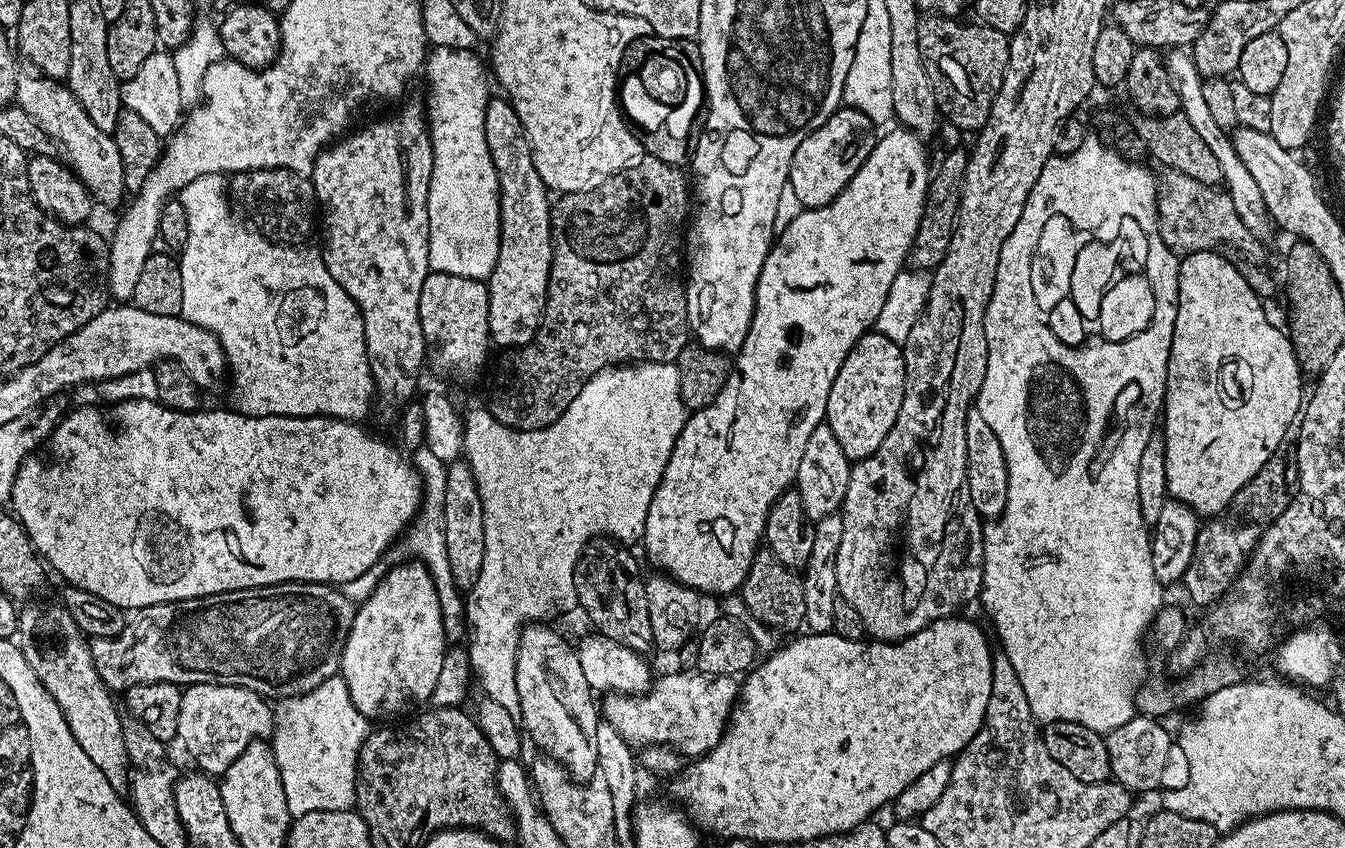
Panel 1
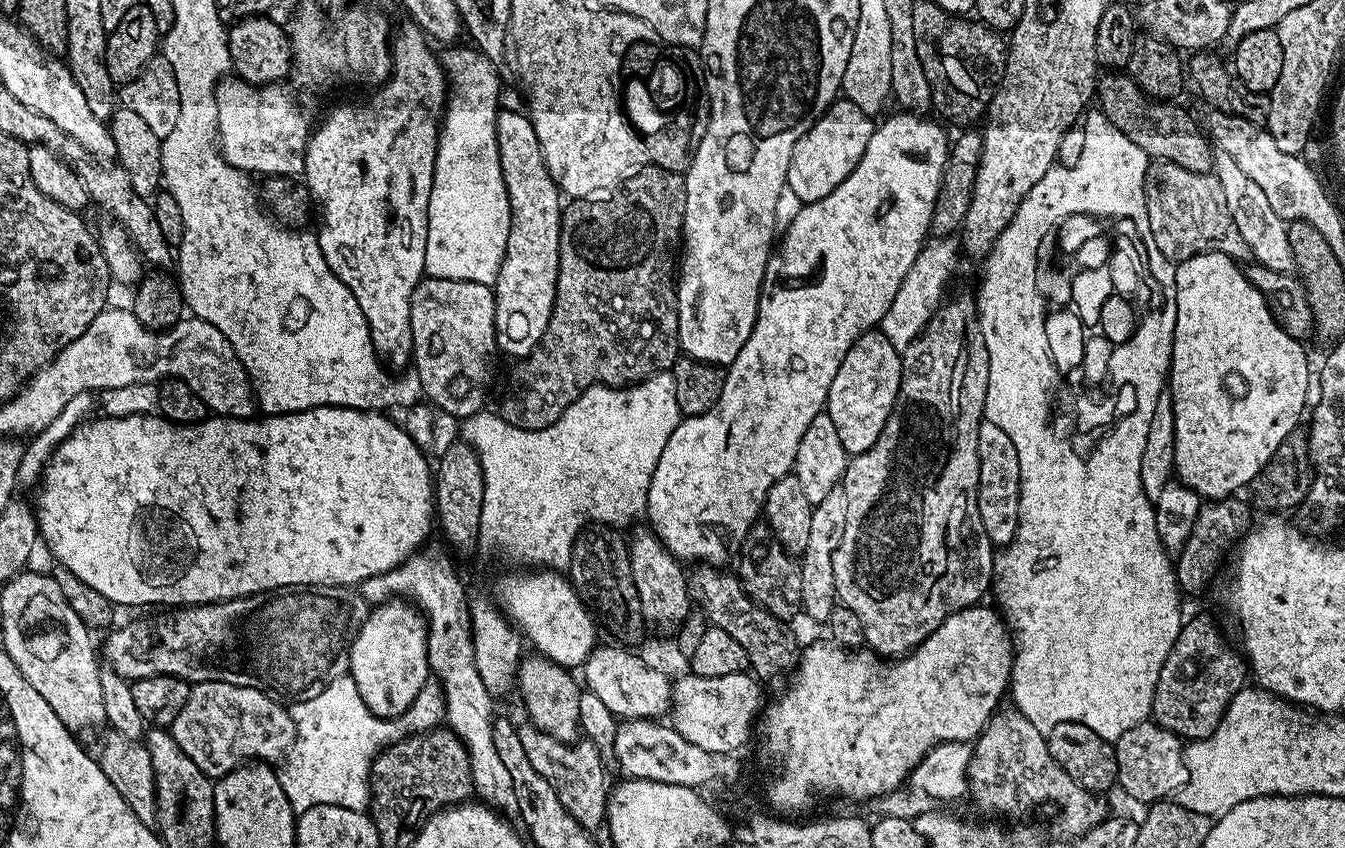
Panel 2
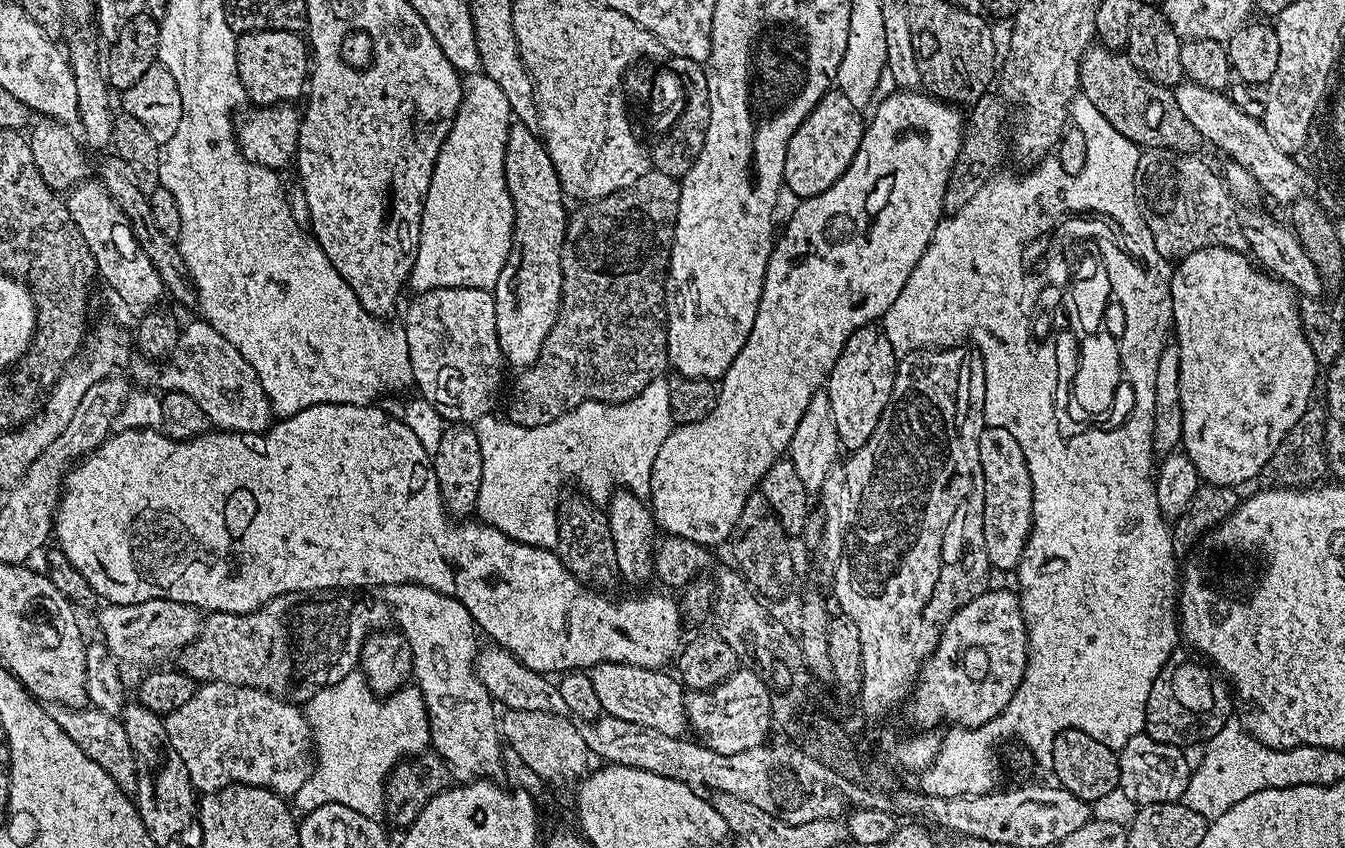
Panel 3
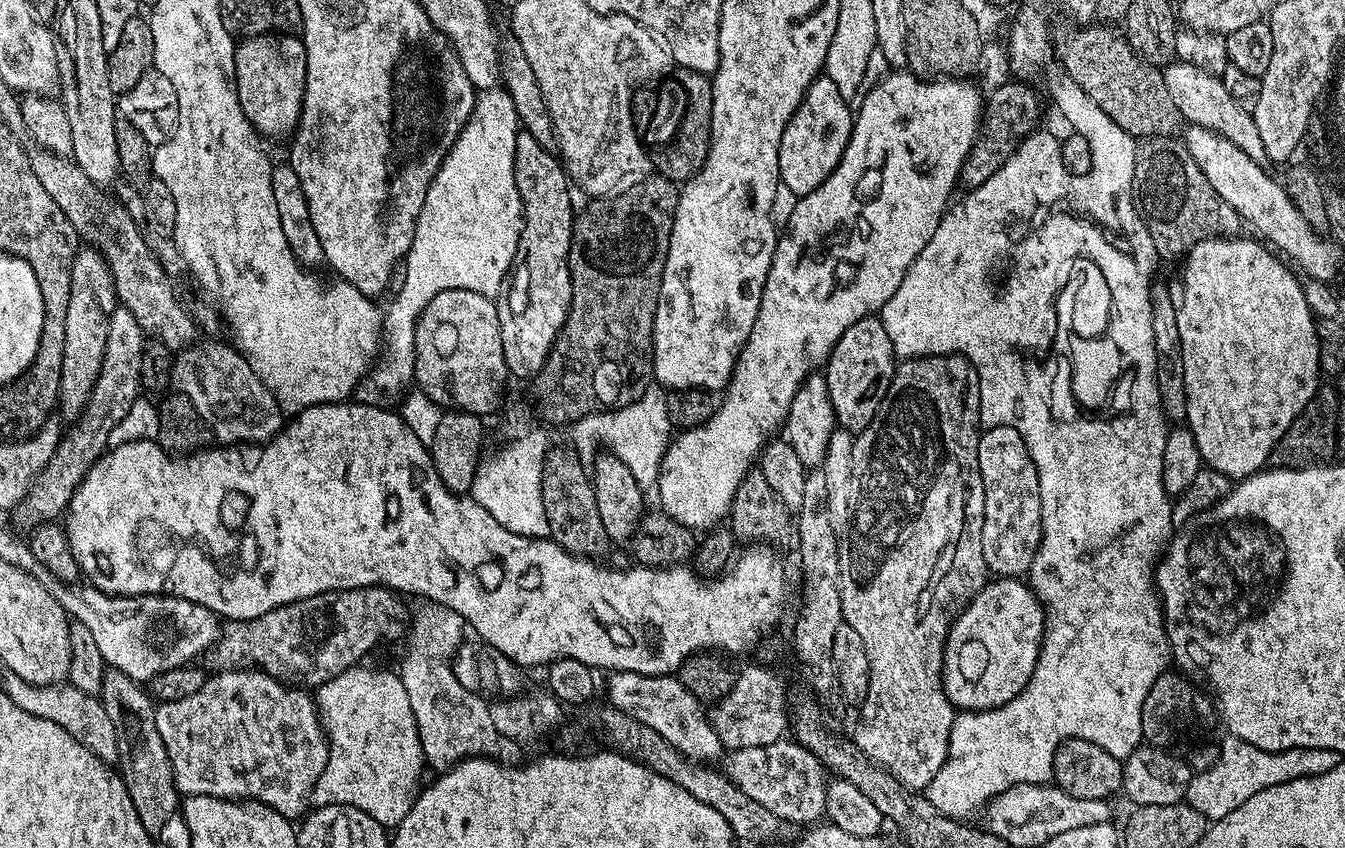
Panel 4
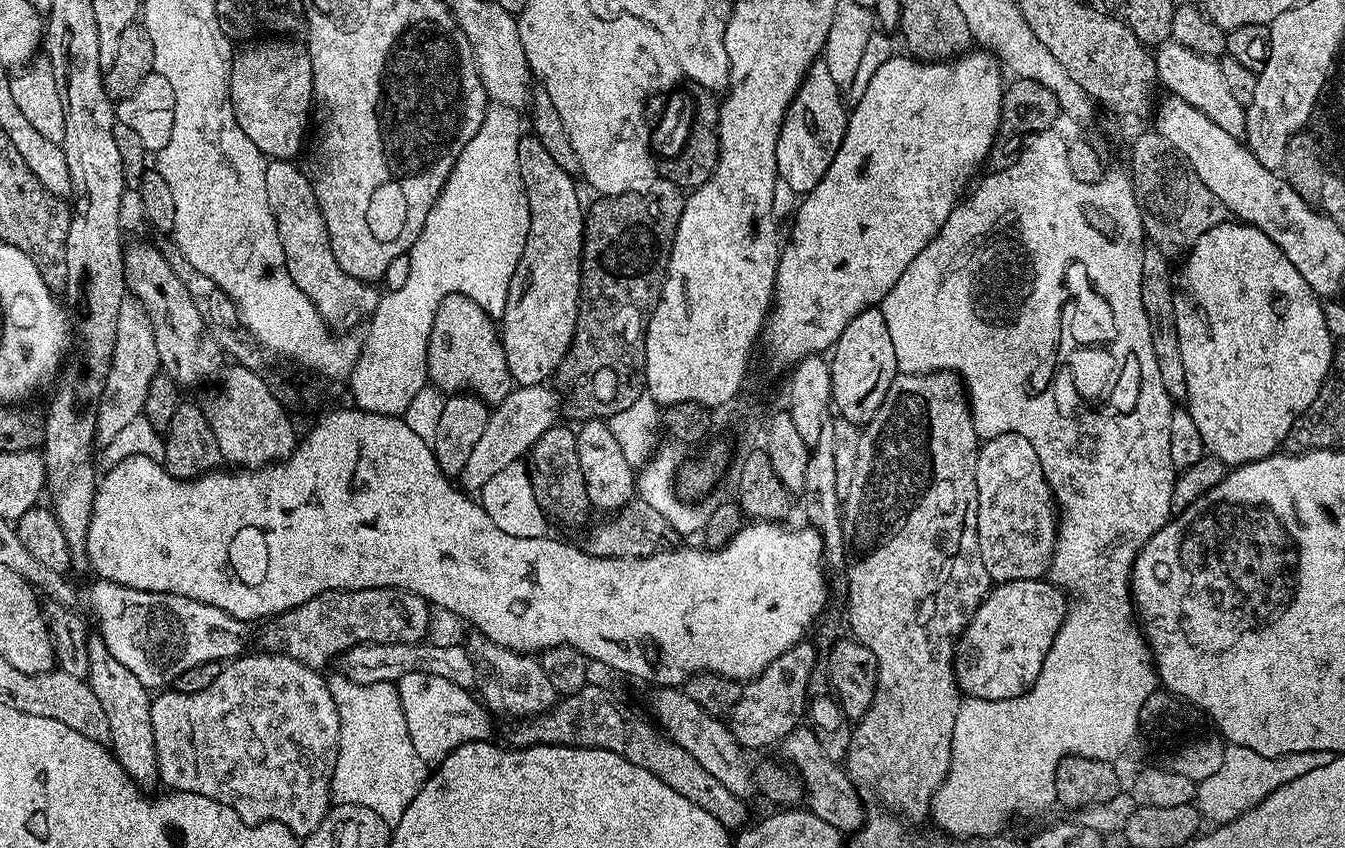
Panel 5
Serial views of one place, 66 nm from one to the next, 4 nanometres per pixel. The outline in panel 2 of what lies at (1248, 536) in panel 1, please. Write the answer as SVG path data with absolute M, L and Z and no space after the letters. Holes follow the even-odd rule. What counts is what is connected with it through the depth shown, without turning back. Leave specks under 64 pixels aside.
M1240 496L1224 497L1215 502L1205 503L1199 510L1190 538L1186 546L1177 555L1174 564L1177 587L1185 595L1200 593L1211 580L1226 548L1241 537L1254 522L1254 510L1251 503Z

